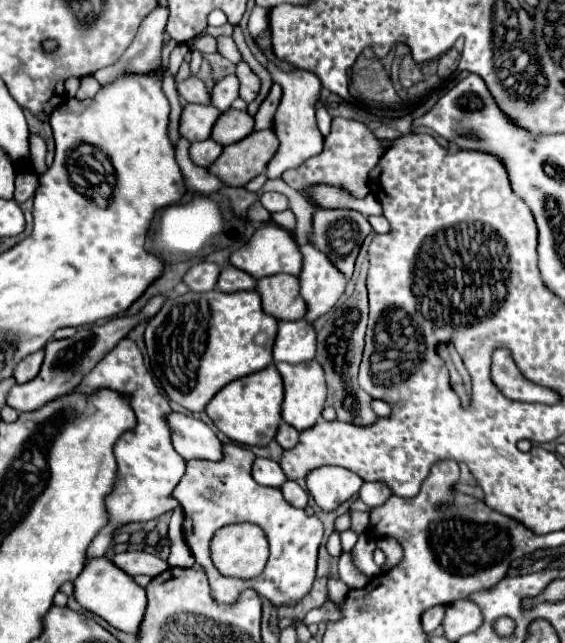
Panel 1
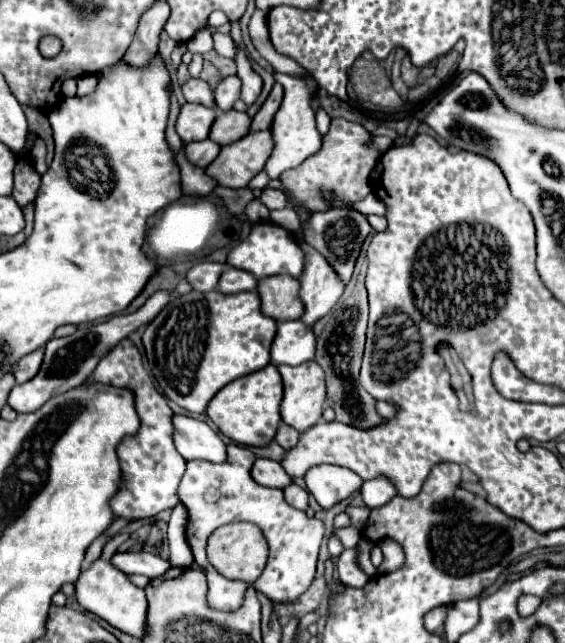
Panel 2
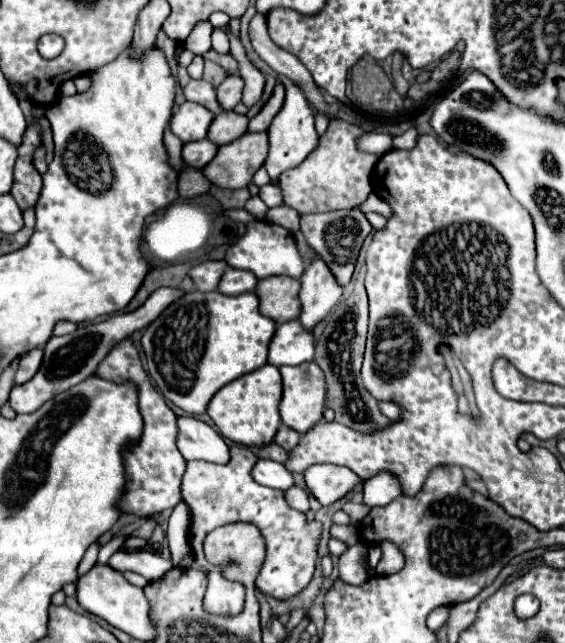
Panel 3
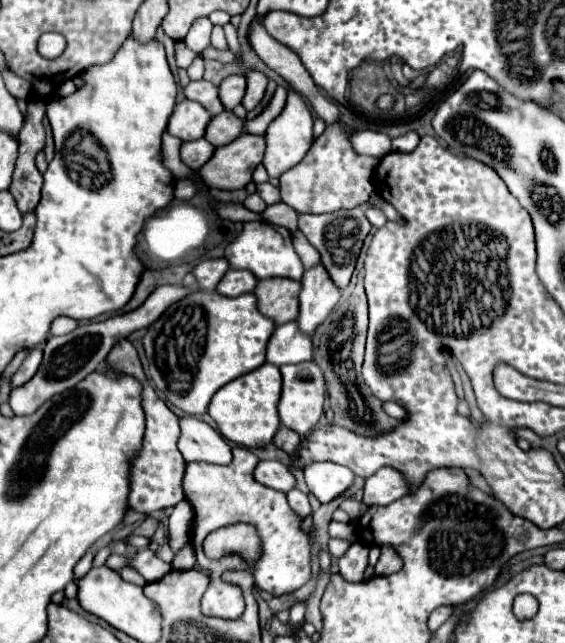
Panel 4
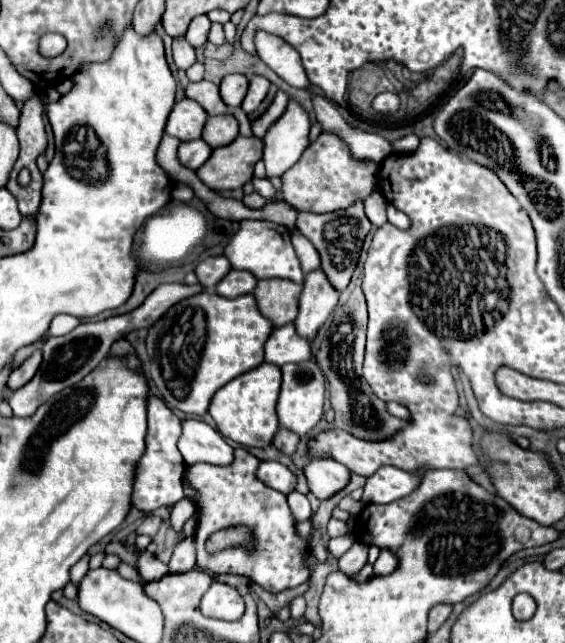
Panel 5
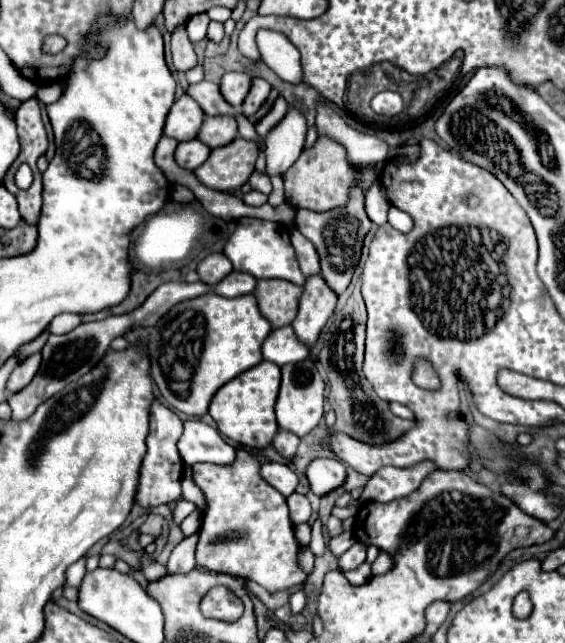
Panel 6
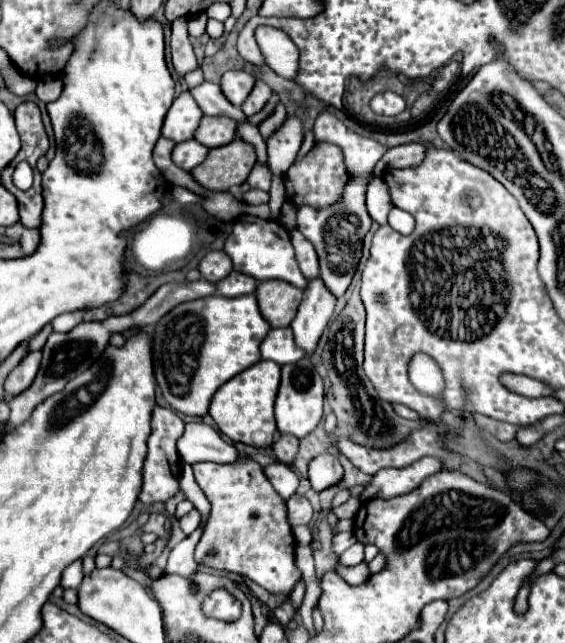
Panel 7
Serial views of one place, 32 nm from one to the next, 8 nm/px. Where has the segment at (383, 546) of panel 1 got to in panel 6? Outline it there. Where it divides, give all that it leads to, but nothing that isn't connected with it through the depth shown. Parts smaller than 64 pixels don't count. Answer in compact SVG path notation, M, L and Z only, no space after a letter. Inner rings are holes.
M380 552L380 556L378 556L376 562L372 564L372 572L374 572L374 574L386 574L386 572L392 570L392 566L394 566L392 556L386 554L386 552Z

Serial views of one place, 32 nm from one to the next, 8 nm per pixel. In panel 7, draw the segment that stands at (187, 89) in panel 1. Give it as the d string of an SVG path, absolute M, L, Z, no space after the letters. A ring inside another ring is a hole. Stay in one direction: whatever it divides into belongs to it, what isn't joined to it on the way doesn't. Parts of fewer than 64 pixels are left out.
M202 82L202 84L198 84L196 88L190 88L188 92L194 96L194 100L198 102L200 110L202 110L202 112L208 112L208 116L228 116L228 118L232 118L232 120L236 120L236 122L246 120L244 112L242 112L240 108L232 106L232 104L226 100L226 96L222 94L222 90L220 90L218 84Z

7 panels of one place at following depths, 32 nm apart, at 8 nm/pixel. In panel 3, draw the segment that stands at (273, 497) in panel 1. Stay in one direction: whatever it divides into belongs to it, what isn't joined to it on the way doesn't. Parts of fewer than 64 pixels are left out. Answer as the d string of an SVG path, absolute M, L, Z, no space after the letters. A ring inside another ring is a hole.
M230 446L230 462L220 466L212 462L188 462L186 474L182 478L180 494L190 508L190 548L194 552L194 562L208 576L208 586L203 600L206 612L216 614L239 614L245 601L245 589L238 582L230 582L220 574L220 568L210 564L204 558L204 538L214 528L232 524L232 522L250 522L256 524L266 540L266 562L256 578L256 588L276 600L288 600L300 594L312 580L318 542L322 536L322 524L318 520L308 522L306 514L296 512L286 504L284 492L266 488L252 478L252 468L256 456L246 446Z

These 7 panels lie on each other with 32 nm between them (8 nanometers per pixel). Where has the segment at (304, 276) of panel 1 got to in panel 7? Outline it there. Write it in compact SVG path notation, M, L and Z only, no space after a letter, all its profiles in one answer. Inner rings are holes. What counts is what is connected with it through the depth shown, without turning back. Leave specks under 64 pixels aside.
M320 278L308 280L308 286L304 288L304 296L298 308L296 318L292 320L290 328L294 330L296 344L310 356L334 312L336 298L328 288L324 288L324 282Z

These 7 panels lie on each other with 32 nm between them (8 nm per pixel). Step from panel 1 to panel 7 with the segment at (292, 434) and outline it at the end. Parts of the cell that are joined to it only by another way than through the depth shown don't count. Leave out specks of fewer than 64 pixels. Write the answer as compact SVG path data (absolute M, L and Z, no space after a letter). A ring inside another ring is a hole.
M278 434L278 438L272 444L276 456L284 464L292 464L294 456L298 454L298 438L292 434Z

